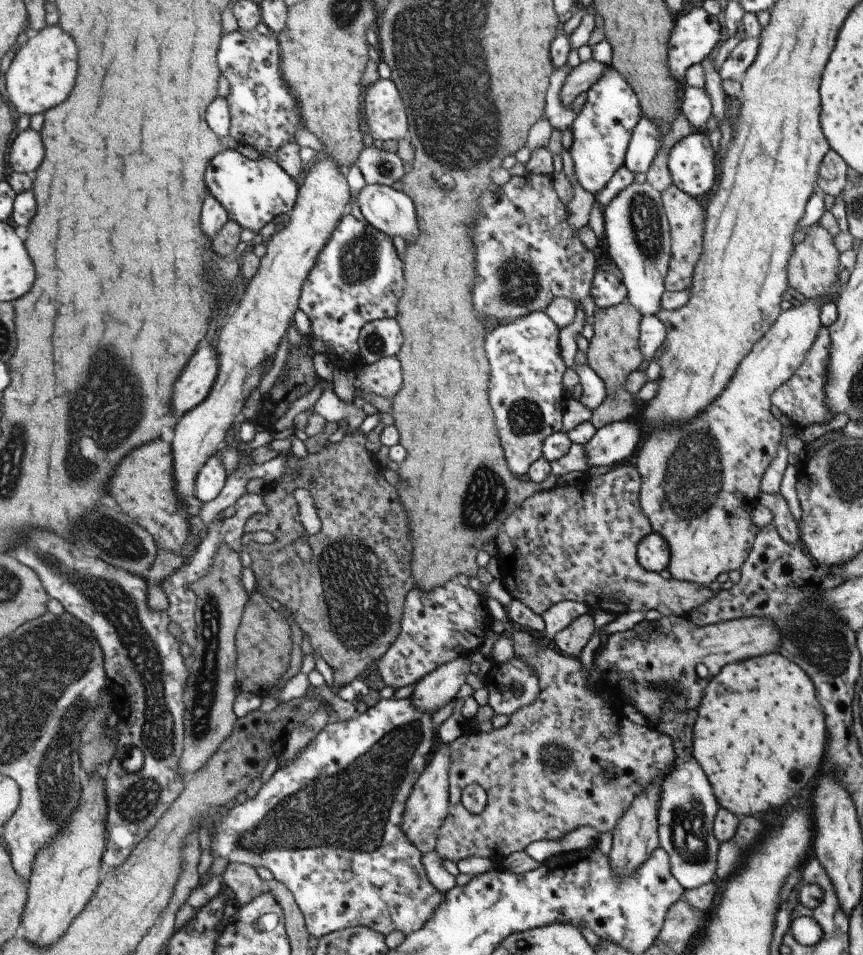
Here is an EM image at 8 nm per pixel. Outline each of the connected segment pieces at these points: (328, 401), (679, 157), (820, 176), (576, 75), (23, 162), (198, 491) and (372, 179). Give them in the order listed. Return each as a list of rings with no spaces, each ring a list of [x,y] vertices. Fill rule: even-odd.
[[[325,381],[319,399],[313,404],[312,410],[319,414],[326,422],[336,422],[344,418],[349,418],[353,424],[359,424],[365,417],[359,407],[359,403],[344,404],[330,389],[330,385]]]
[[[691,130],[670,149],[667,156],[671,183],[691,197],[709,192],[715,182],[716,154],[707,135],[704,130]]]
[[[831,149],[825,152],[816,174],[817,184],[822,192],[833,196],[839,194],[846,186],[847,170],[847,164],[836,152]]]
[[[593,59],[582,61],[575,66],[565,77],[563,86],[561,86],[561,94],[559,96],[561,96],[563,106],[569,108],[575,96],[579,93],[587,92],[593,86],[593,82],[597,82],[597,78],[601,76],[603,68],[605,68],[603,64]]]
[[[23,130],[11,140],[7,152],[7,166],[13,172],[31,174],[39,166],[41,158],[43,158],[43,146],[37,132]]]
[[[216,454],[209,456],[207,462],[201,466],[194,482],[194,496],[202,503],[213,500],[226,480],[226,471],[221,466],[221,460]]]
[[[372,146],[363,148],[356,162],[367,185],[377,184],[391,187],[393,183],[399,182],[406,172],[406,168],[396,154],[384,152]]]

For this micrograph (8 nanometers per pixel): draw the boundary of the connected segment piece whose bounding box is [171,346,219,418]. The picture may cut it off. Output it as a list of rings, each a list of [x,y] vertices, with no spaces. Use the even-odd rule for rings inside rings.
[[[201,346],[185,364],[179,380],[175,380],[175,392],[171,404],[175,406],[177,418],[195,408],[206,396],[217,376],[216,349]]]

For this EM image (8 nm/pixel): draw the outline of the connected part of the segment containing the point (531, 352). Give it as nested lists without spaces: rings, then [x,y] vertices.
[[[534,311],[515,321],[503,322],[484,336],[483,350],[489,362],[487,398],[495,418],[495,431],[507,471],[515,477],[525,477],[529,466],[541,456],[542,441],[556,431],[562,431],[562,415],[566,406],[561,388],[562,374],[566,367],[560,358],[558,332],[555,324],[543,311]]]

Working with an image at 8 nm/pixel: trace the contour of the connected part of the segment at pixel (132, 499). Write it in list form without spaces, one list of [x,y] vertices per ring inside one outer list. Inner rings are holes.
[[[163,440],[143,444],[121,460],[115,476],[111,476],[109,480],[109,494],[119,504],[123,514],[127,514],[137,526],[141,526],[151,535],[158,549],[180,552],[183,542],[187,540],[189,517],[183,502],[177,500],[171,464],[173,460],[170,444],[165,444]]]

